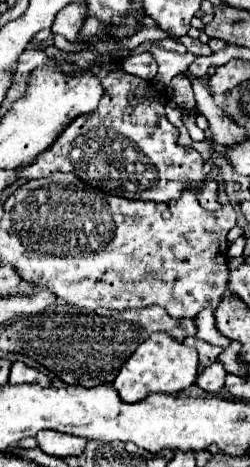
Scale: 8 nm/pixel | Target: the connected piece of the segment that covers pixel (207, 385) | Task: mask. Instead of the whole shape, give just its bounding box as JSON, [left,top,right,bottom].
[196,362,226,394]

